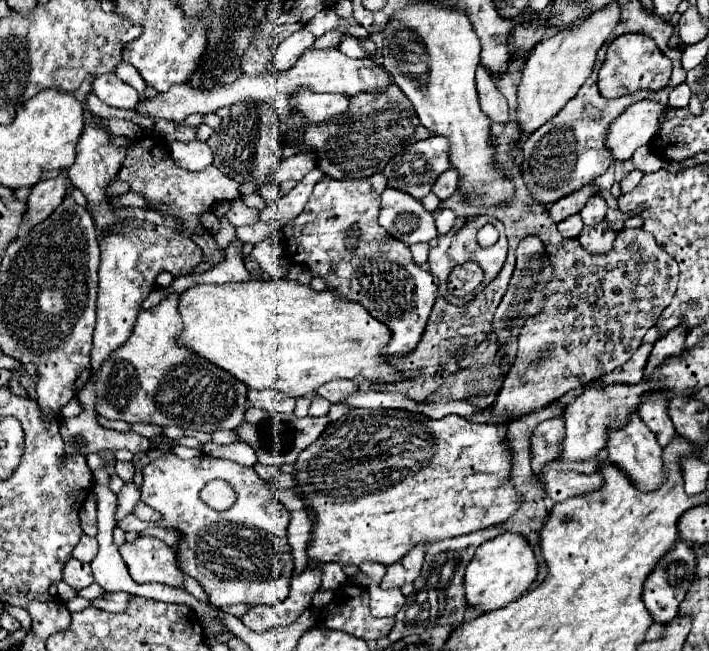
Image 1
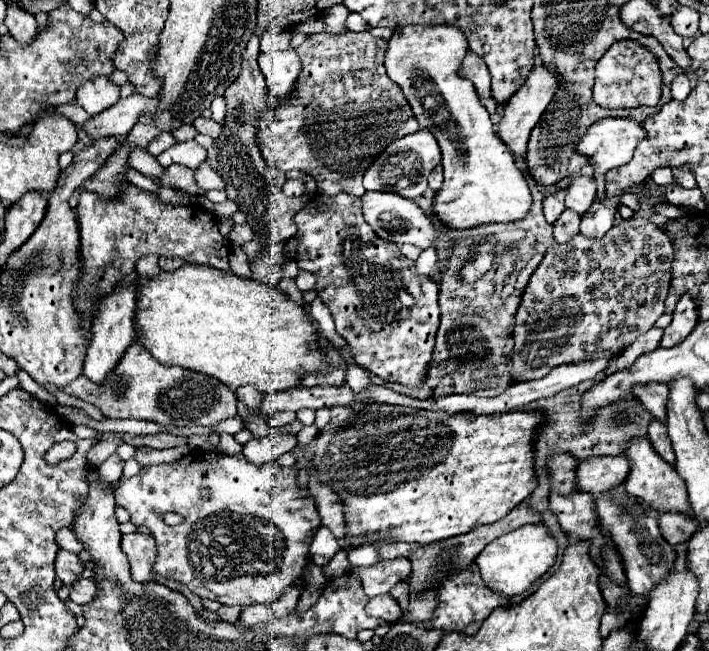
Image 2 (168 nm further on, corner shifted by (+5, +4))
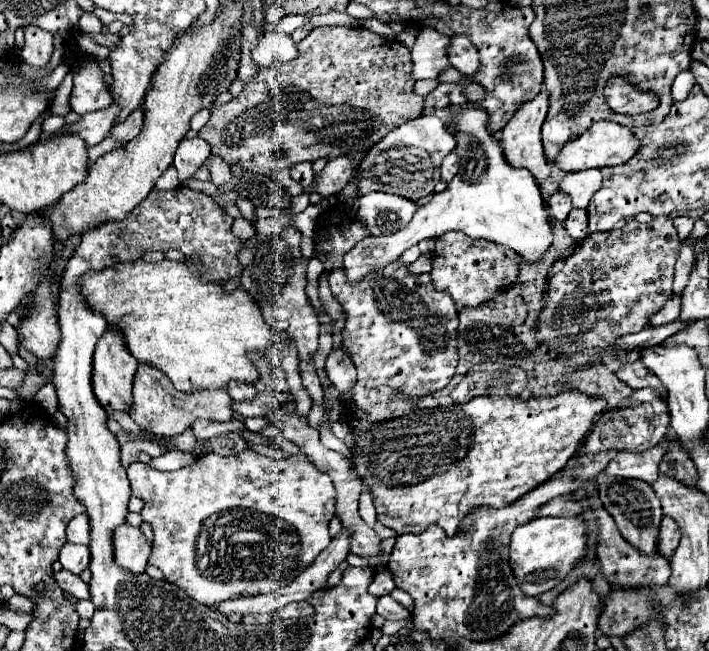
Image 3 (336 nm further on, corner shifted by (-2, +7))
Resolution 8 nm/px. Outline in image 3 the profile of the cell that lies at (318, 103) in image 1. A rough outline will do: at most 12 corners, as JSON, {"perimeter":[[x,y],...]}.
{"perimeter":[[285,33],[261,35],[251,57],[259,67],[297,59]]}

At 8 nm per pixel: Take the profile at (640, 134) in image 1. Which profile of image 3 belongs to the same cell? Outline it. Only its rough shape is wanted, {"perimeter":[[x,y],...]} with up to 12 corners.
{"perimeter":[[597,121],[557,157],[563,171],[621,165],[641,141],[615,121]]}

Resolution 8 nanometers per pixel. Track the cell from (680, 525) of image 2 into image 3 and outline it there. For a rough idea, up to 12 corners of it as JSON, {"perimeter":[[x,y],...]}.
{"perimeter":[[663,517],[659,553],[671,557],[679,545],[677,523]]}

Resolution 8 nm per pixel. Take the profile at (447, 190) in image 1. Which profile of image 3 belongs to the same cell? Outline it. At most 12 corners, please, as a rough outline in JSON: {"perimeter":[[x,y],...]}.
{"perimeter":[[449,153],[441,165],[441,181],[449,183],[459,169],[459,157]]}

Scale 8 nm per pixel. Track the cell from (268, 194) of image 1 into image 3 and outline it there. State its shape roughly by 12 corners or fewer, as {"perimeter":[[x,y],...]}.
{"perimeter":[[347,157],[329,161],[313,177],[319,195],[331,197],[345,187],[353,171]]}

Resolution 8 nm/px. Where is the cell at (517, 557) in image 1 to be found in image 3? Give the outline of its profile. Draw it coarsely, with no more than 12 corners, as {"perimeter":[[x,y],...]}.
{"perimeter":[[539,517],[509,541],[525,595],[557,587],[585,555],[579,517]]}

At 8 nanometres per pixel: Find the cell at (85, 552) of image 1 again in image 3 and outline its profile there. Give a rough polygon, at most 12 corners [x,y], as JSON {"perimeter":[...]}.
{"perimeter":[[85,513],[67,525],[67,541],[89,541],[89,519]]}

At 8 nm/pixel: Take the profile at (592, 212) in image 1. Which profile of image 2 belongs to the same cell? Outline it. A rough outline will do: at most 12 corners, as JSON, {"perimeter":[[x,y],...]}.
{"perimeter":[[578,176],[566,192],[566,208],[582,214],[596,196],[592,176]]}

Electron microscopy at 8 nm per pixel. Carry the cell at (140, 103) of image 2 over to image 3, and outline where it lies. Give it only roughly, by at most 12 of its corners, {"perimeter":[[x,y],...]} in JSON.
{"perimeter":[[121,107],[85,113],[79,123],[65,125],[63,133],[79,133],[87,145],[109,135]]}

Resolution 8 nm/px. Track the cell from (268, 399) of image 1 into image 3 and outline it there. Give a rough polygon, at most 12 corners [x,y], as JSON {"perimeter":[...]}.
{"perimeter":[[229,383],[233,401],[257,397],[257,389],[245,383]]}

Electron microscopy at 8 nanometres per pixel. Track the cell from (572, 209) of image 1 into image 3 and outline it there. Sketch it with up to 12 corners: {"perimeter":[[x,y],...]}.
{"perimeter":[[567,193],[549,197],[551,217],[565,221],[571,211],[571,197]]}

